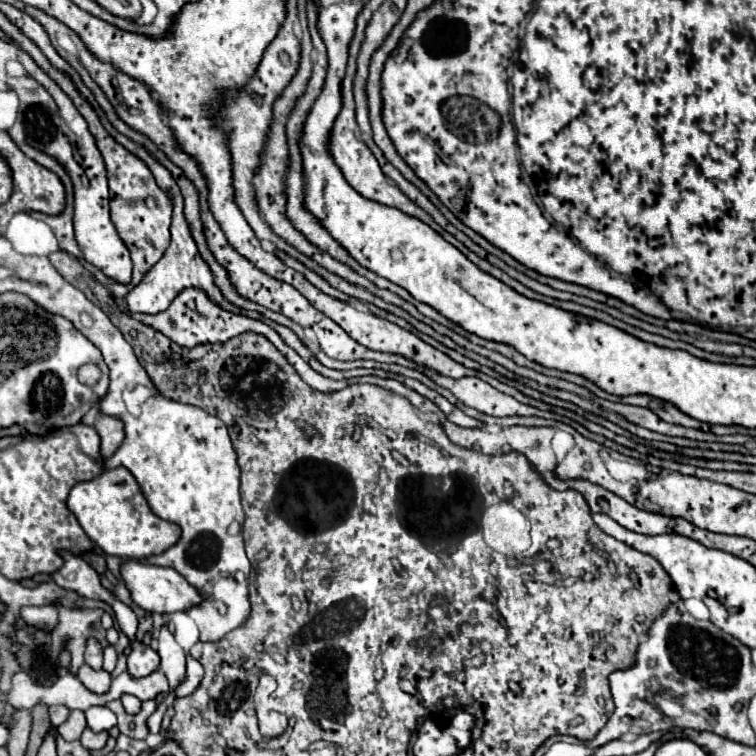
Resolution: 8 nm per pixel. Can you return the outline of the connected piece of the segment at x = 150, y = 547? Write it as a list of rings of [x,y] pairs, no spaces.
[[[125,467],[109,469],[93,481],[77,483],[69,493],[67,507],[77,517],[79,525],[91,537],[91,541],[99,545],[107,555],[143,559],[167,551],[181,537],[179,525],[163,521],[149,509],[135,477]]]

